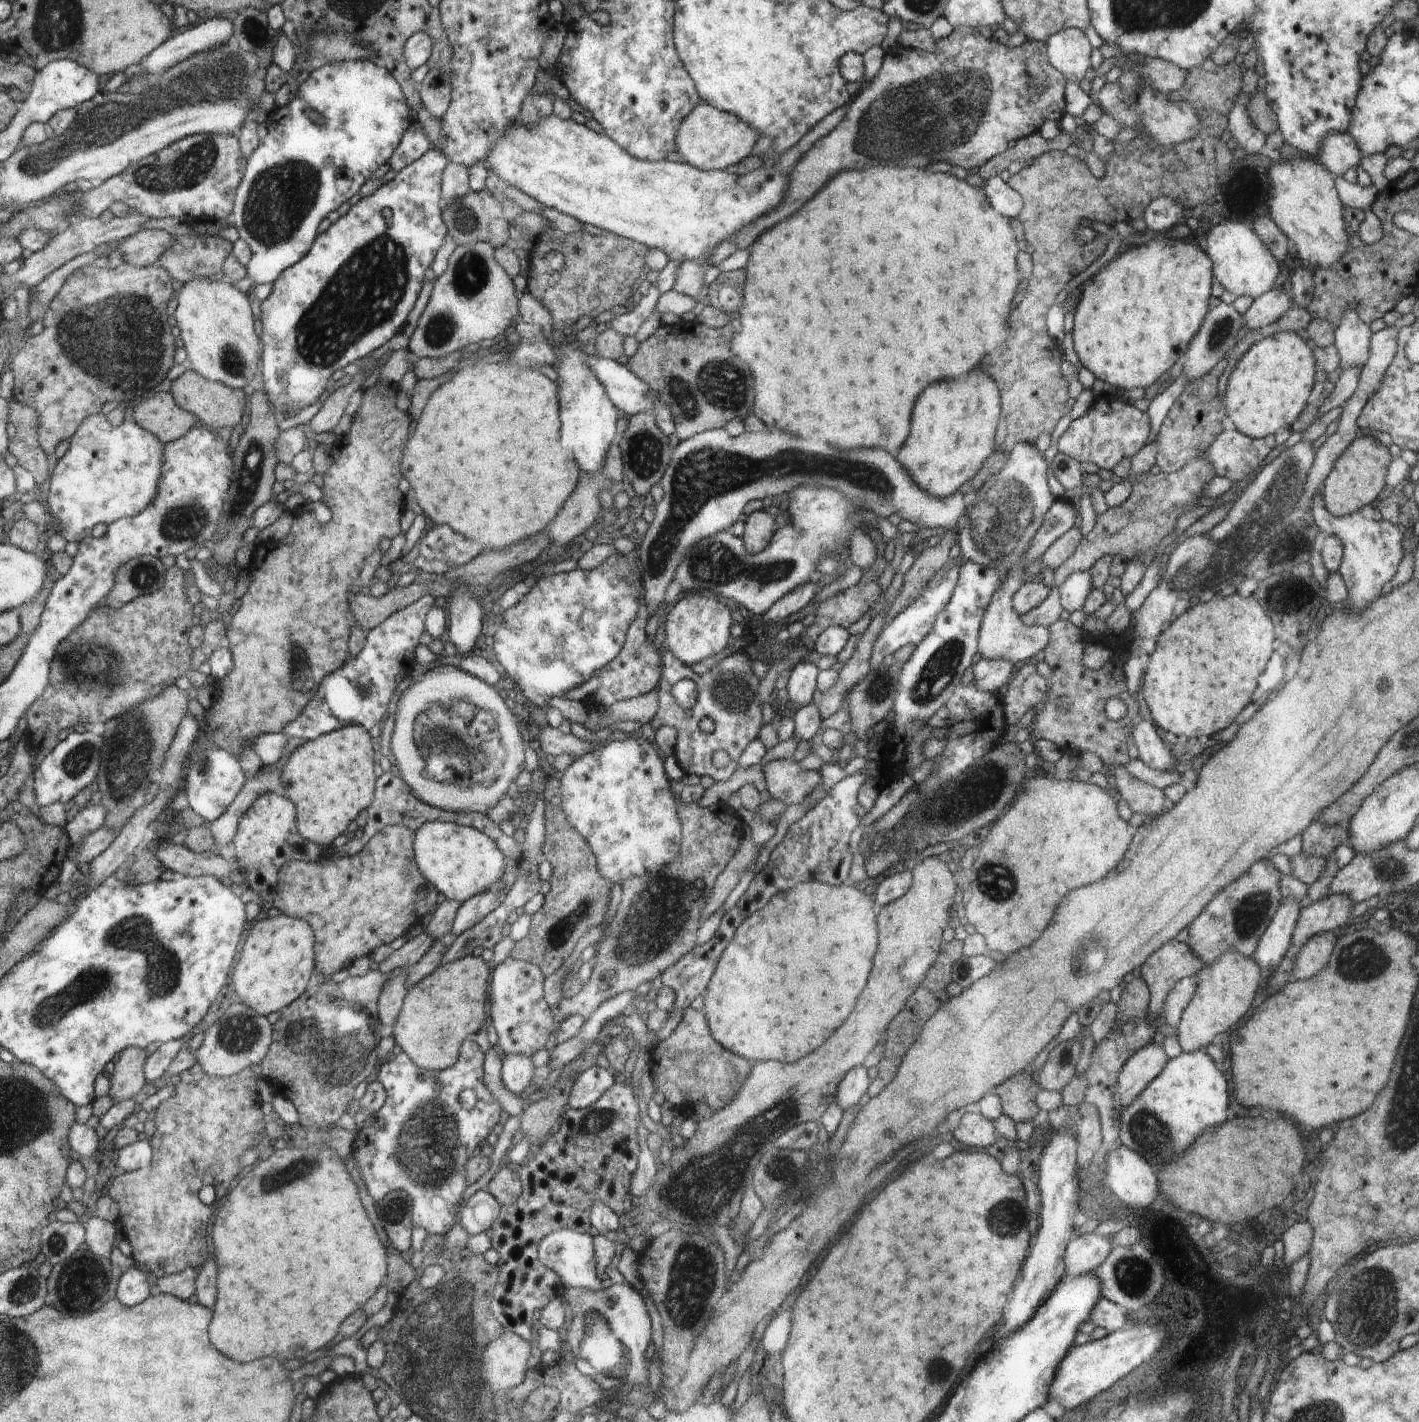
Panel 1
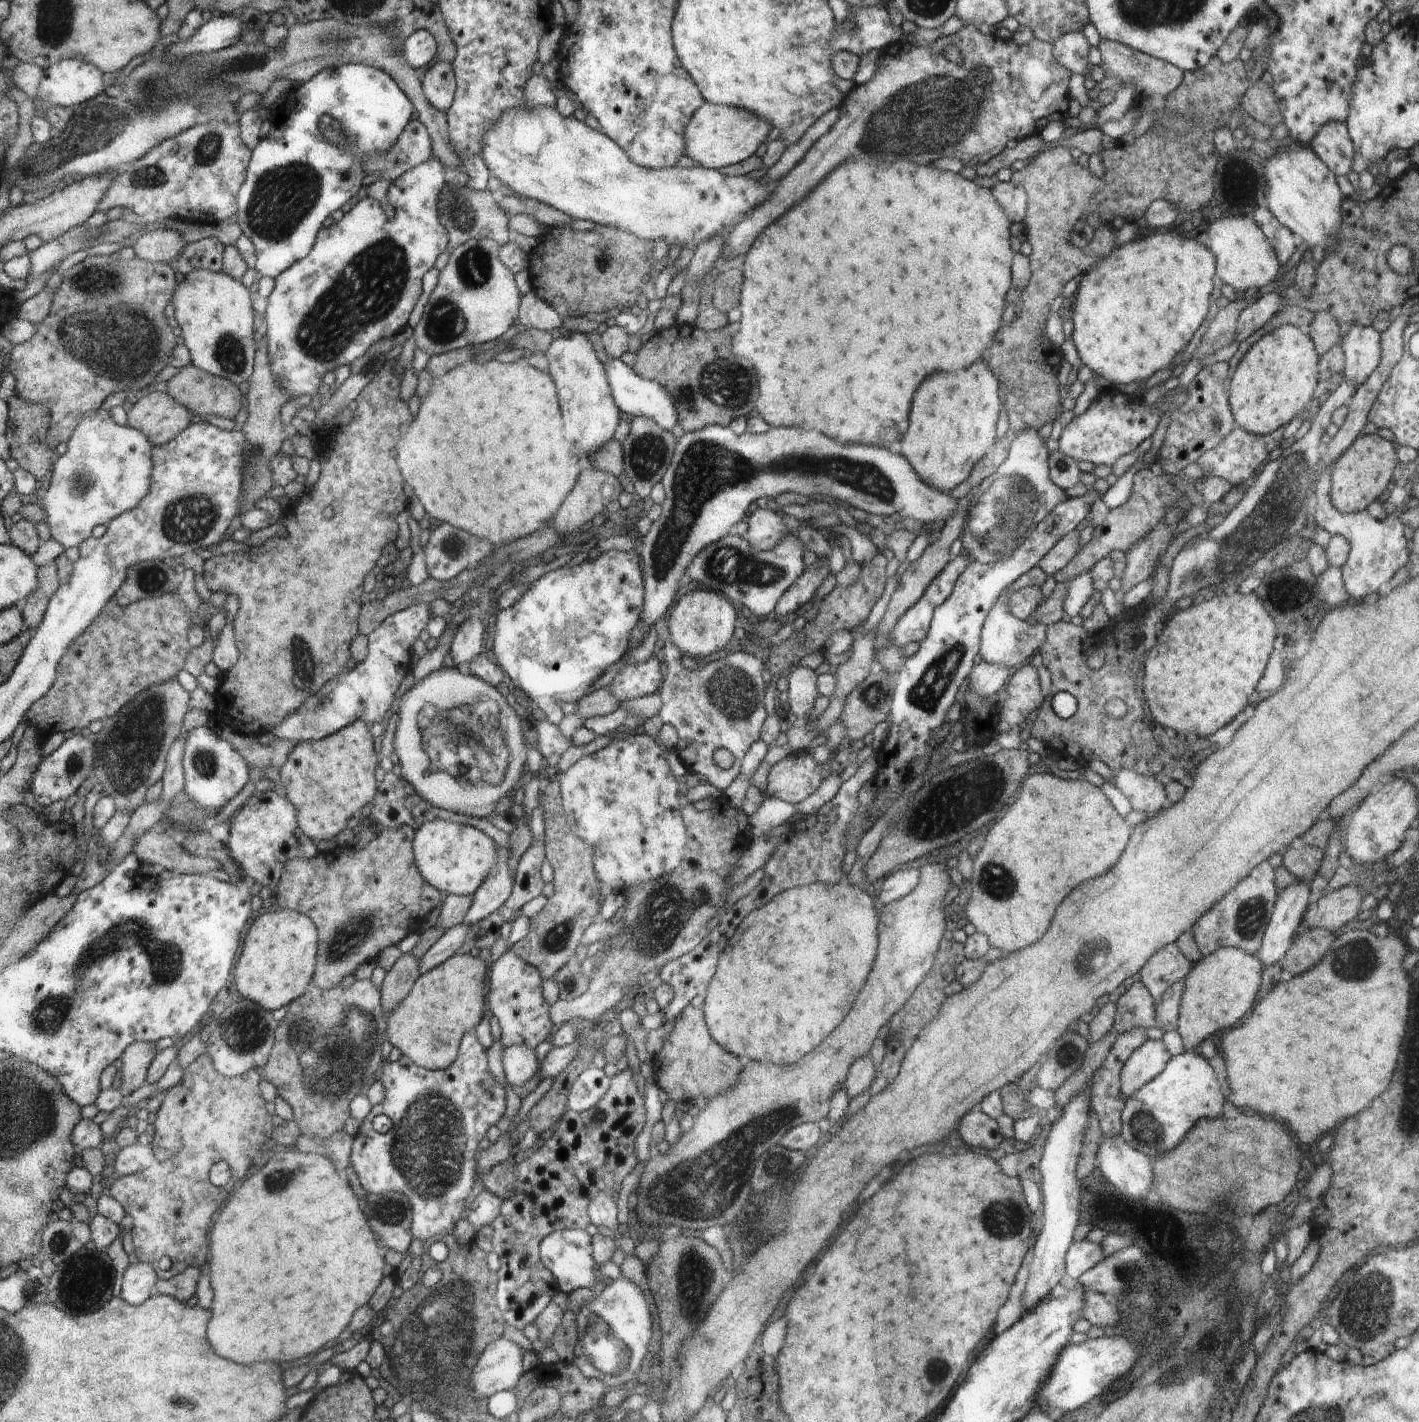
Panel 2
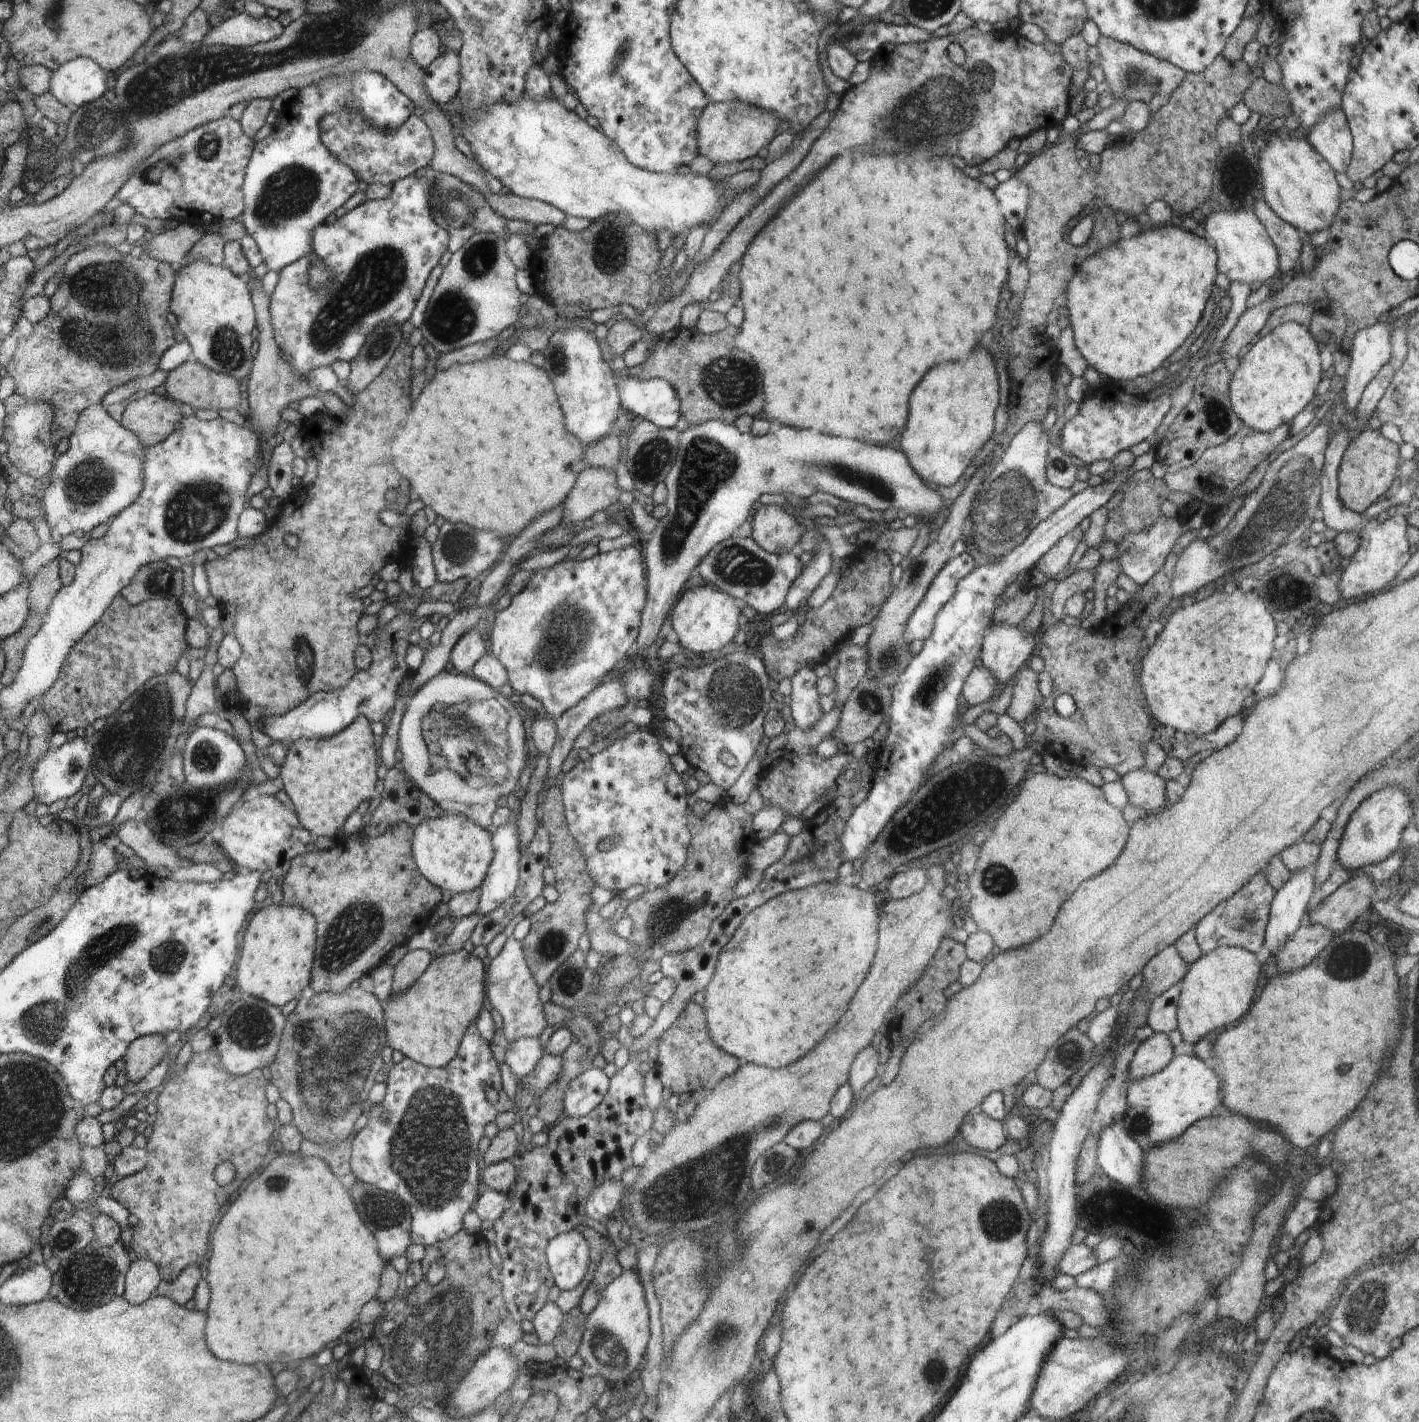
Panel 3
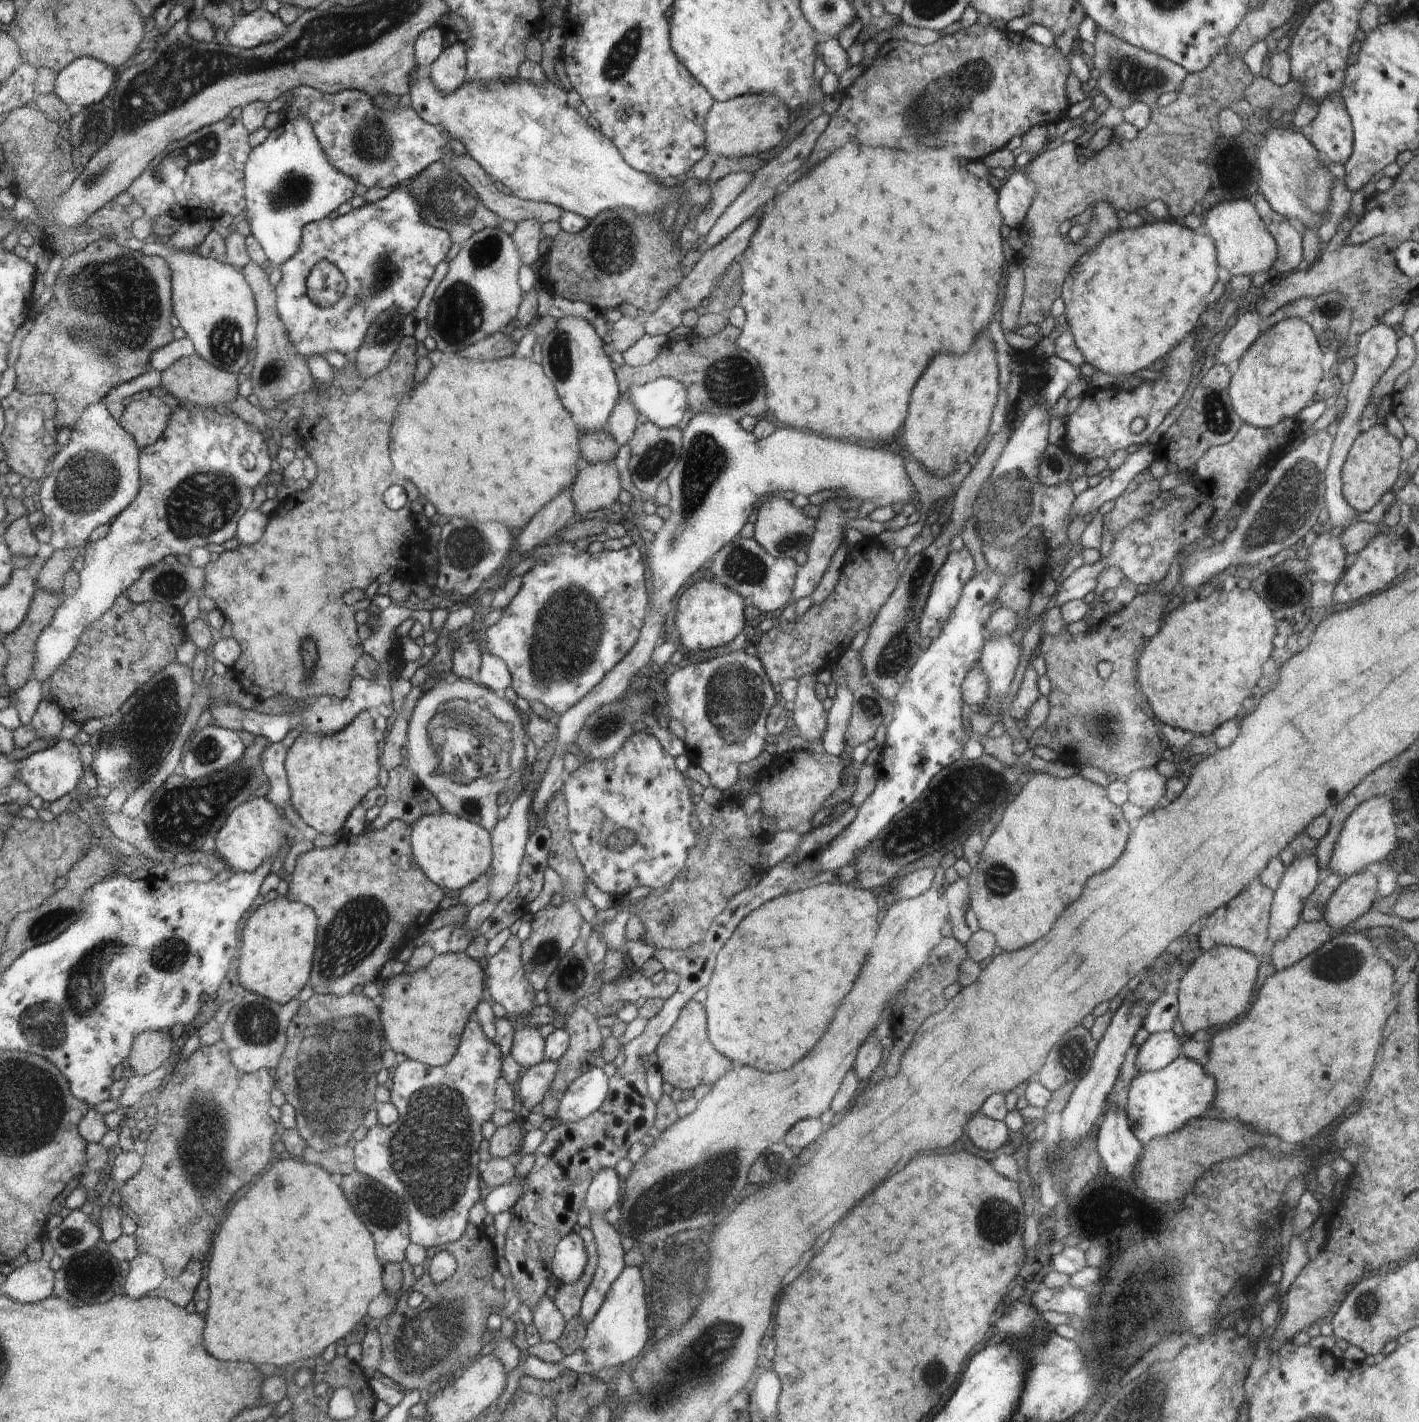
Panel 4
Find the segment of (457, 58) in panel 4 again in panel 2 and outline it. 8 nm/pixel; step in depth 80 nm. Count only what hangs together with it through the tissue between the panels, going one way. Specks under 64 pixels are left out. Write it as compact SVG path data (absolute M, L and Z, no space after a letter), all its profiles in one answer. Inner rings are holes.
M435 61L433 66L422 72L423 91L427 99L445 113L455 97L457 84L451 63Z

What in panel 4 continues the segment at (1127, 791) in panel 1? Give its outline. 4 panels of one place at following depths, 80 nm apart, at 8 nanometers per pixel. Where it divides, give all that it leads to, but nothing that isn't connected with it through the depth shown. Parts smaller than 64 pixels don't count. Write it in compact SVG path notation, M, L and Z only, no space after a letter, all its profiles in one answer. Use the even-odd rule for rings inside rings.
M1154 767L1134 770L1126 782L1129 802L1142 808L1154 808L1164 796L1166 782Z

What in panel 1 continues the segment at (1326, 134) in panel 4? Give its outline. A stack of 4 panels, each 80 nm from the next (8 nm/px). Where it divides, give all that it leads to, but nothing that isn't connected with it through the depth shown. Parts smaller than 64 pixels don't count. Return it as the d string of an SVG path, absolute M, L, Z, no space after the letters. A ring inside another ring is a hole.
M1329 132L1318 154L1320 162L1334 177L1342 177L1349 168L1357 168L1362 159L1356 141L1347 132Z

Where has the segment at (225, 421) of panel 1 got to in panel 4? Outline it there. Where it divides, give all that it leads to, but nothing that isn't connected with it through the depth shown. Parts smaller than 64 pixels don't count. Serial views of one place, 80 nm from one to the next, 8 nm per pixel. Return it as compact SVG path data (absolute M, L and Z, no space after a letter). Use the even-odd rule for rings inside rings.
M196 353L187 358L176 360L174 364L166 368L161 374L161 385L168 391L168 394L172 394L183 404L194 408L225 409L228 406L228 402L232 402L238 396L238 378L236 378L236 374L217 368L217 366L206 362L204 358Z

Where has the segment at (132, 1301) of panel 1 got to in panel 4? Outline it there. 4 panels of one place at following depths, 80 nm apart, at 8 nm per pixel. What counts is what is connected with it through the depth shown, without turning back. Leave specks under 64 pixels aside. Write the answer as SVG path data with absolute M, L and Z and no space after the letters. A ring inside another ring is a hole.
M139 1254L130 1262L130 1272L124 1282L126 1296L140 1300L156 1290L166 1279L160 1260L148 1254Z

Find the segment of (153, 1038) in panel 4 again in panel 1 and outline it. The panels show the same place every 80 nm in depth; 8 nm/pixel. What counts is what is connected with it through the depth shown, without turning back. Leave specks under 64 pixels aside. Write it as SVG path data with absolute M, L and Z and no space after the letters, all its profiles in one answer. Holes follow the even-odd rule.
M128 1047L119 1056L115 1063L114 1071L110 1077L109 1095L114 1102L122 1101L122 1098L133 1098L132 1094L138 1094L142 1090L144 1082L146 1051L140 1047Z

